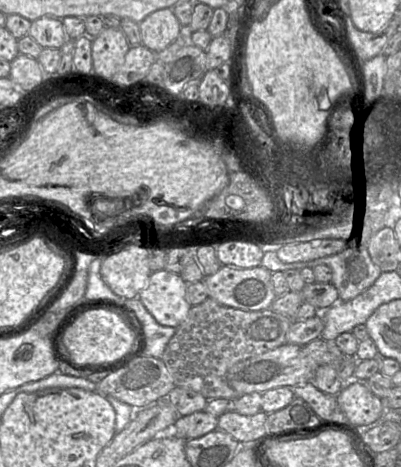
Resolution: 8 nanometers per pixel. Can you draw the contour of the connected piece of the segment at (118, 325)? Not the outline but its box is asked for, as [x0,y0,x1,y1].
[63,307,140,363]

